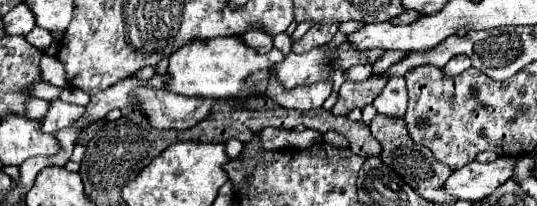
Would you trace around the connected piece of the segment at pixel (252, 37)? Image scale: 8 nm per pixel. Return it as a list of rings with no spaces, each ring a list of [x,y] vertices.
[[[261,30],[247,32],[247,36],[243,36],[243,40],[245,40],[245,42],[247,42],[251,48],[259,50],[261,54],[263,54],[263,52],[269,52],[269,50],[273,48],[273,38],[271,38],[269,34],[261,32]]]

